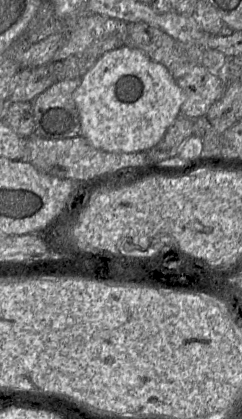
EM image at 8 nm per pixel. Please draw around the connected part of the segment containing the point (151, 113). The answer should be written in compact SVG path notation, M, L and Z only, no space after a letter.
M123 45L122 47L104 53L95 62L95 64L81 77L80 85L73 93L73 99L80 117L80 136L84 137L90 145L92 145L94 148L106 152L135 153L146 152L147 150L155 146L163 138L167 129L179 116L181 106L186 100L186 95L165 66L151 60L141 50L129 45Z

